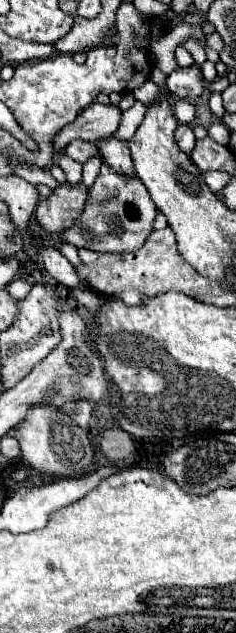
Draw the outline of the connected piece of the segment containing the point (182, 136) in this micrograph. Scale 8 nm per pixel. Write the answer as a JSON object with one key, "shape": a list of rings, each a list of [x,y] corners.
{"shape":[[[178,125],[178,129],[176,129],[176,143],[178,143],[178,147],[186,155],[192,153],[194,143],[196,143],[196,137],[194,137],[194,133],[192,133],[192,129],[188,125]]]}

